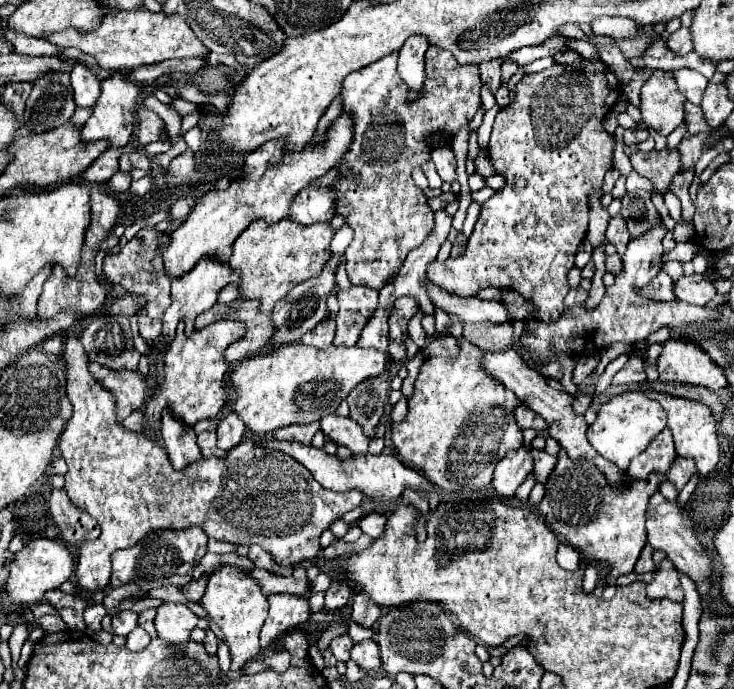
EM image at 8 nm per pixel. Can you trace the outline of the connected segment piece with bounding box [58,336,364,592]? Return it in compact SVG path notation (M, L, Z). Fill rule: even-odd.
M68 336L68 338L66 338L66 342L64 342L64 360L66 360L66 378L68 378L68 398L70 398L70 402L72 402L72 406L74 406L74 414L72 414L72 418L70 418L70 422L68 422L68 426L66 426L64 434L62 434L62 438L60 438L60 444L58 444L58 450L60 450L62 458L64 458L66 464L68 464L68 474L64 476L64 478L66 478L66 494L70 496L70 500L72 500L76 506L80 506L82 510L86 510L86 512L100 524L100 528L102 528L102 534L100 534L96 540L78 544L80 558L78 558L78 566L76 566L76 578L78 578L80 588L86 590L86 592L98 592L98 590L106 590L106 588L108 588L108 584L110 584L110 554L112 554L114 550L134 546L140 538L144 538L144 534L148 534L150 530L156 530L156 528L174 528L174 530L182 530L182 528L188 528L188 526L200 526L200 528L204 528L204 532L208 534L208 538L216 538L216 540L224 540L224 542L232 542L232 544L246 544L246 546L250 546L250 544L260 544L264 550L268 550L268 552L274 556L274 560L276 560L278 564L282 564L282 566L288 566L288 564L290 564L290 566L296 566L296 564L300 564L300 562L304 562L304 560L314 558L314 556L320 552L320 534L322 534L326 528L330 528L332 522L340 520L346 512L350 512L350 510L354 510L356 506L362 504L364 494L362 494L360 490L342 492L342 494L332 492L332 490L324 490L324 488L312 478L312 474L310 474L304 466L300 466L300 462L296 462L294 458L288 458L288 454L280 454L278 450L264 450L264 448L256 446L252 440L244 440L240 446L236 446L236 450L230 450L230 452L228 452L228 458L224 458L224 460L220 460L220 458L208 458L208 460L202 458L202 460L198 460L198 462L188 464L188 466L182 468L182 470L174 470L174 468L172 468L172 462L170 462L170 458L168 458L168 454L166 454L166 448L164 448L160 442L156 442L156 440L152 440L152 438L148 438L148 436L144 436L144 434L132 432L132 430L124 428L124 426L116 420L116 398L90 374L90 370L88 370L88 366L90 366L88 354L86 354L82 342L80 342L76 336Z

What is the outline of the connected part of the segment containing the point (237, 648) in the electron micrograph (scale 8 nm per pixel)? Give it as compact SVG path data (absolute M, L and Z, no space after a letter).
M224 566L210 576L206 594L200 602L202 602L202 608L208 612L210 620L214 624L218 624L218 628L226 636L226 644L228 644L230 656L232 656L230 668L240 670L244 666L244 662L252 660L260 652L258 634L260 634L260 628L268 614L268 602L260 590L260 584L248 576L248 570Z

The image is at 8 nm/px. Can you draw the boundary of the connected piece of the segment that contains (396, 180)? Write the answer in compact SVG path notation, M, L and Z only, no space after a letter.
M430 46L425 55L426 80L421 90L421 97L408 104L408 86L398 74L398 52L392 52L378 62L352 72L344 80L342 96L344 96L344 112L354 118L354 142L352 150L346 154L342 168L342 180L338 180L332 188L338 194L338 214L346 218L346 222L354 228L354 240L346 248L346 272L352 284L384 288L388 280L402 266L404 258L410 250L420 246L424 238L430 234L434 226L432 210L426 204L424 192L414 184L410 172L416 166L422 166L430 156L428 140L434 132L444 132L446 136L456 136L460 126L468 124L474 118L480 106L480 72L478 64L458 64L452 54L441 48Z

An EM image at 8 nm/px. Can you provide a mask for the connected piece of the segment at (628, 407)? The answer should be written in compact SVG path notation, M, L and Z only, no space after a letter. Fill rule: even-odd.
M626 392L626 394L614 396L610 402L598 408L596 420L592 426L588 426L586 436L588 436L588 442L602 458L610 460L620 470L626 470L630 460L638 456L642 450L646 450L650 440L660 430L666 428L666 420L668 418L664 414L664 408L656 400L650 400L642 392Z

